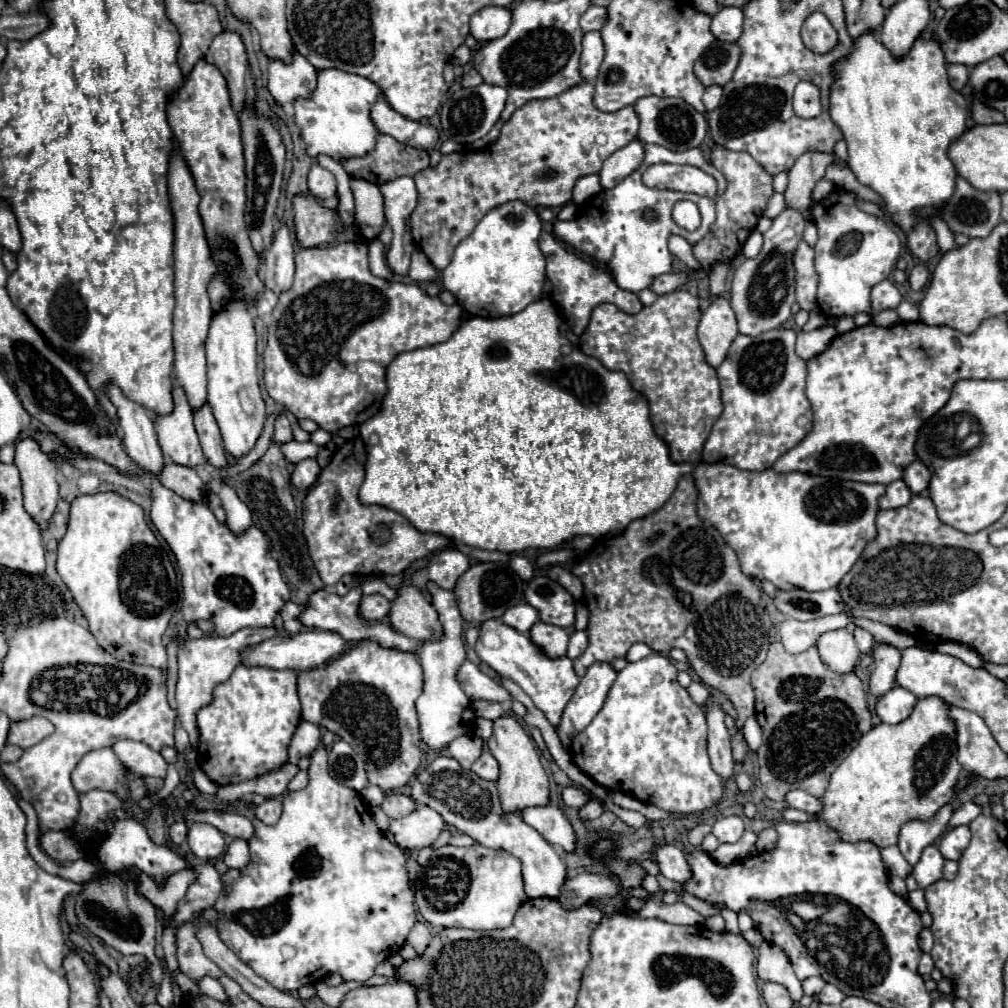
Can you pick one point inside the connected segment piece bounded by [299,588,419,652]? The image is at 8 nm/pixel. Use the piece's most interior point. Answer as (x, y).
(324, 610)

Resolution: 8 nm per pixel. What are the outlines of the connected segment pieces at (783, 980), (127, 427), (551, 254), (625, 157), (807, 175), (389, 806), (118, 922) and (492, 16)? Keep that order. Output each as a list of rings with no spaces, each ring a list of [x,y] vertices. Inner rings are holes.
[[[763,942],[759,946],[759,958],[757,958],[757,976],[767,982],[777,982],[785,986],[795,1002],[801,1000],[803,990],[801,990],[801,980],[795,976],[789,958],[785,952],[769,942]]]
[[[107,386],[107,398],[117,410],[119,430],[123,432],[123,444],[127,454],[145,470],[161,470],[165,456],[157,444],[153,420],[143,406],[131,402],[119,386]]]
[[[543,232],[539,236],[539,246],[541,246],[541,252],[547,258],[547,278],[555,286],[555,290],[553,290],[553,302],[559,306],[561,316],[565,318],[565,322],[571,326],[571,330],[577,336],[583,334],[583,330],[589,324],[591,310],[595,306],[599,306],[601,302],[613,302],[613,304],[617,304],[627,314],[635,314],[635,312],[639,312],[643,308],[643,304],[637,298],[637,294],[621,290],[615,284],[615,280],[613,280],[613,276],[611,276],[609,270],[603,270],[601,266],[595,266],[593,262],[587,262],[587,260],[579,258],[577,254],[569,252],[567,248],[563,248],[563,244],[553,234]]]
[[[633,140],[627,146],[613,152],[603,162],[603,168],[599,172],[601,186],[611,188],[611,186],[615,186],[615,182],[621,182],[623,178],[627,178],[627,174],[633,174],[643,164],[643,154],[645,154],[645,150],[639,140]]]
[[[807,150],[807,154],[801,154],[789,170],[789,186],[785,190],[785,198],[787,204],[795,210],[801,210],[805,218],[811,218],[811,190],[825,176],[825,170],[829,164],[833,164],[833,158],[833,154],[821,150]]]
[[[389,794],[385,802],[381,804],[381,808],[391,820],[395,820],[395,818],[403,818],[411,814],[417,808],[417,802],[413,802],[413,798],[405,794]]]
[[[113,878],[109,882],[91,880],[83,884],[83,892],[77,894],[77,918],[87,930],[99,936],[107,946],[119,950],[121,954],[143,954],[149,962],[155,960],[157,944],[157,916],[155,906],[137,894],[133,882],[123,882]]]
[[[487,6],[473,14],[471,18],[471,34],[479,42],[489,42],[501,38],[511,26],[511,10],[503,6]]]

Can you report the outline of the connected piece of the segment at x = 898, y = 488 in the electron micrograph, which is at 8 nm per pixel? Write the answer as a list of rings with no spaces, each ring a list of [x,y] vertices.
[[[895,480],[887,486],[887,492],[883,498],[879,498],[879,508],[887,510],[887,508],[899,508],[899,506],[907,506],[907,502],[911,502],[911,490],[903,480]]]

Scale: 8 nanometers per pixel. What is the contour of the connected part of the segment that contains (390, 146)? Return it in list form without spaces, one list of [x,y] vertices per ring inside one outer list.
[[[381,134],[377,146],[363,158],[351,158],[341,162],[349,176],[365,178],[373,184],[383,184],[401,176],[413,176],[429,166],[429,154],[425,150],[403,146],[391,136]]]

